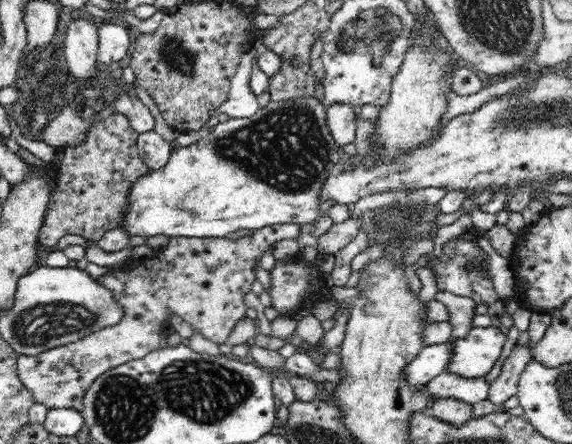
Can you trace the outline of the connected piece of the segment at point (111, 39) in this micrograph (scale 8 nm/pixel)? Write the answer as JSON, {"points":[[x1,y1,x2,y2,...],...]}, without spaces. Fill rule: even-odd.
{"points":[[101,22,98,29,97,60,105,65,119,62,130,48,130,34,126,24]]}

